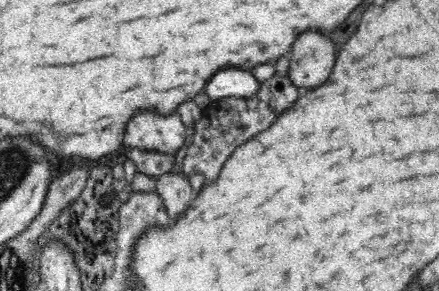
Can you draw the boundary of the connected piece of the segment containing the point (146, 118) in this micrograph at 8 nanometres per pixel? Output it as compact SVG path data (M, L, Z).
M150 108L138 110L127 123L123 143L129 148L156 150L176 155L184 145L188 127L177 111L160 114Z

